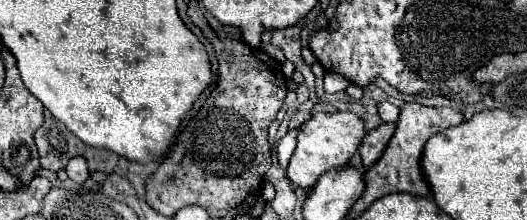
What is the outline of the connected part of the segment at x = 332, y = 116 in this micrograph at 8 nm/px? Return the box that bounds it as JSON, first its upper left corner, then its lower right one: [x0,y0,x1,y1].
[288,111,366,189]

